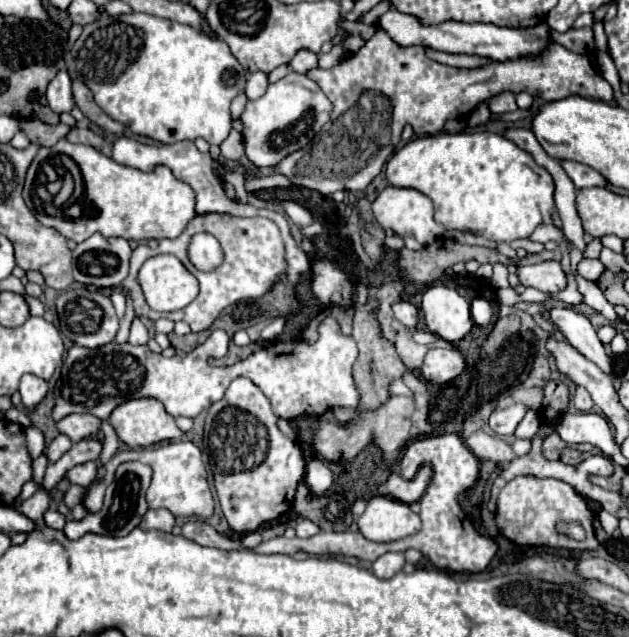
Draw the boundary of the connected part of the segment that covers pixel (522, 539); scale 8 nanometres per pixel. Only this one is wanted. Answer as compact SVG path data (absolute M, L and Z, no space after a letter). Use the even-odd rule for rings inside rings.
M520 476L510 480L500 496L498 496L498 510L496 510L496 524L502 536L520 544L520 546L550 546L550 548L568 548L568 550L596 550L600 542L594 536L594 516L588 510L584 498L570 488L570 484L562 484L554 478L534 478L534 476ZM556 522L580 522L586 530L586 540L576 542L556 532Z

